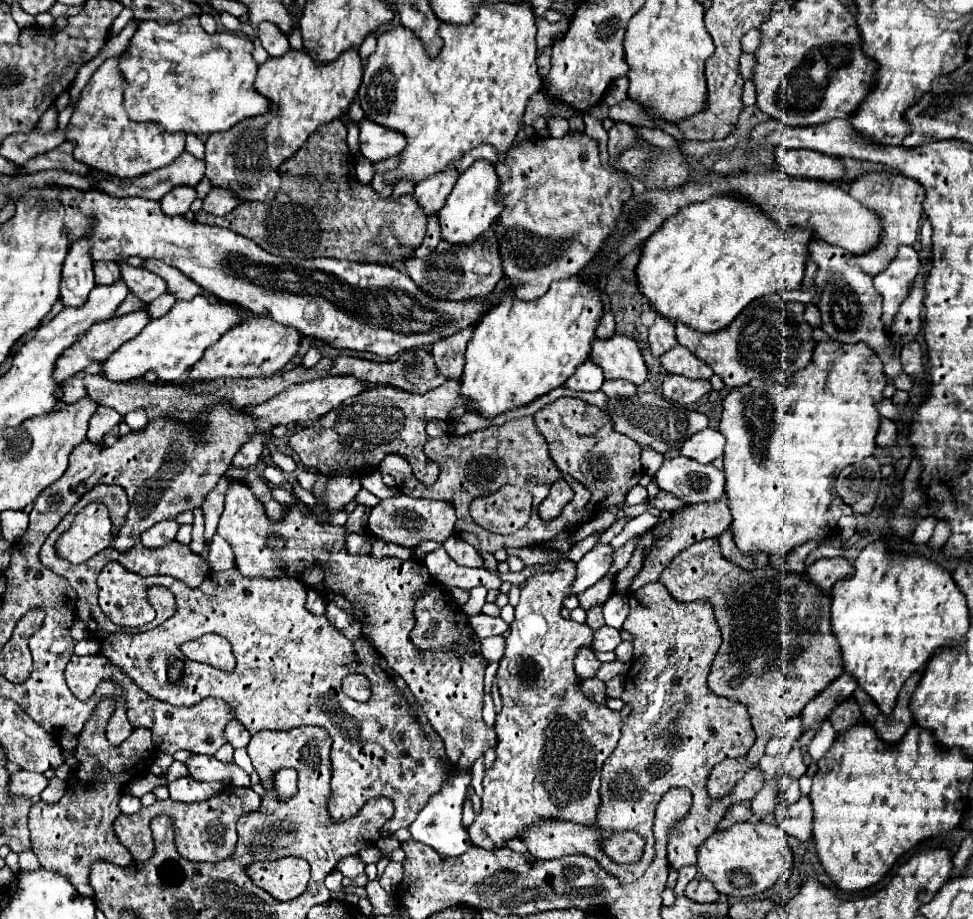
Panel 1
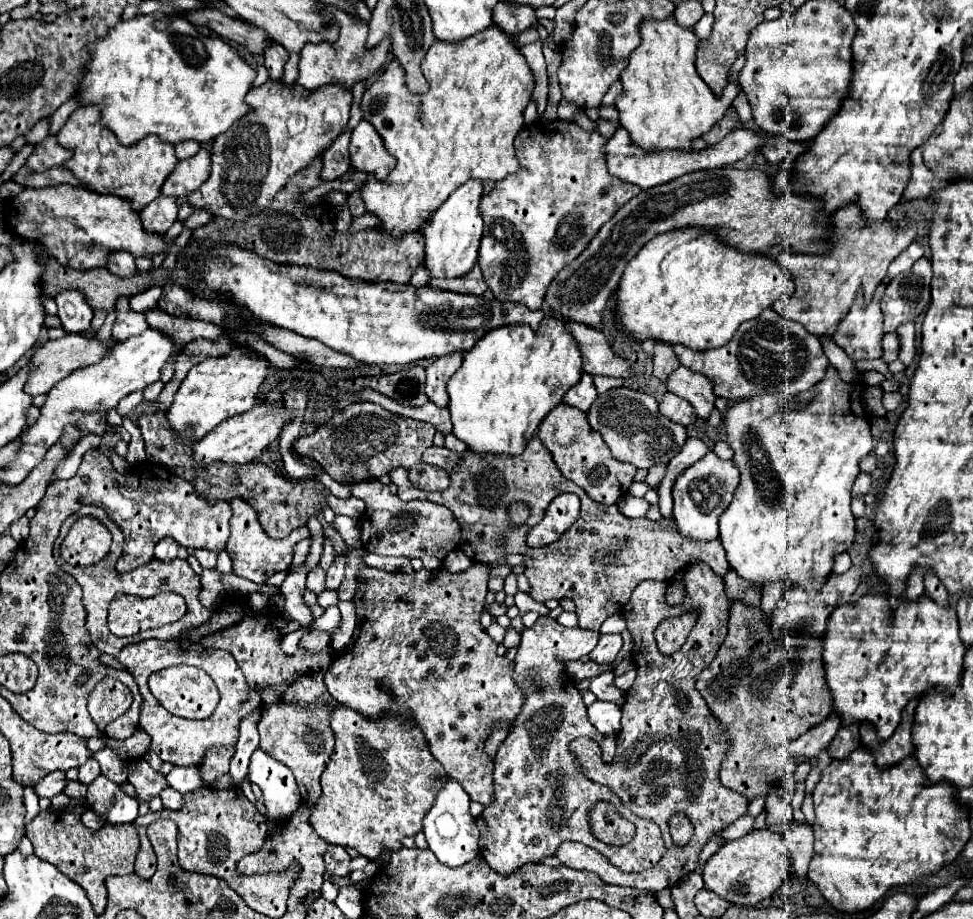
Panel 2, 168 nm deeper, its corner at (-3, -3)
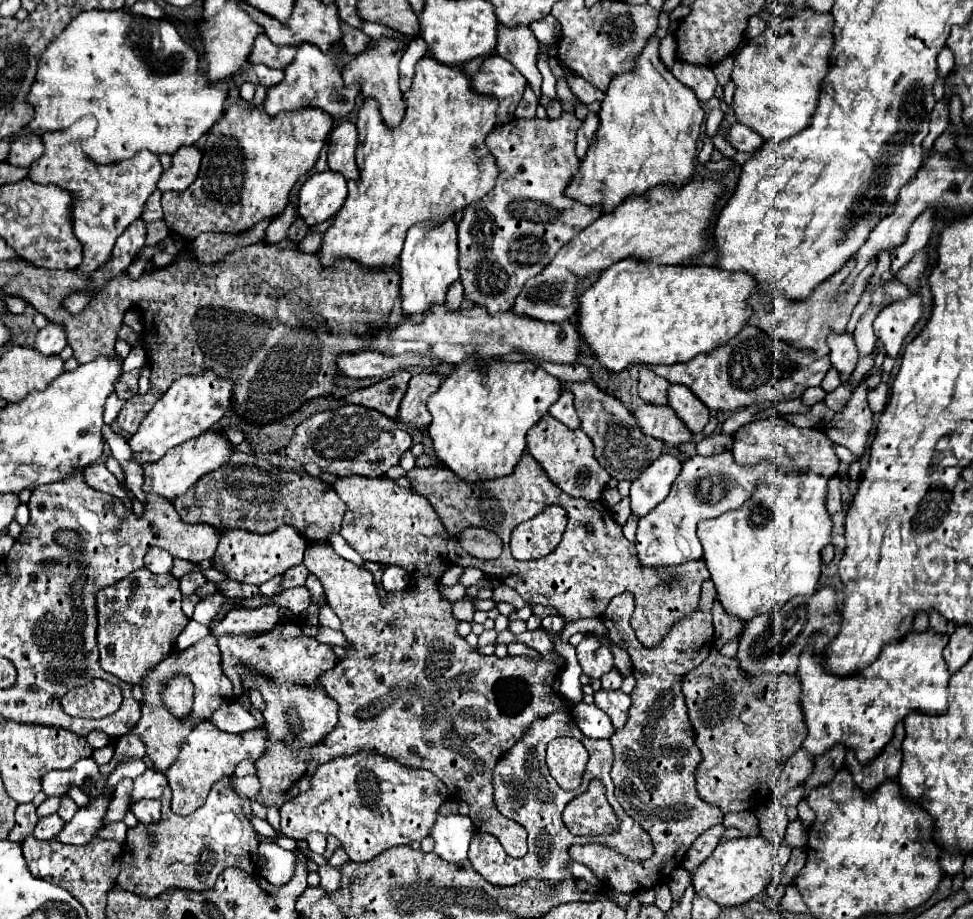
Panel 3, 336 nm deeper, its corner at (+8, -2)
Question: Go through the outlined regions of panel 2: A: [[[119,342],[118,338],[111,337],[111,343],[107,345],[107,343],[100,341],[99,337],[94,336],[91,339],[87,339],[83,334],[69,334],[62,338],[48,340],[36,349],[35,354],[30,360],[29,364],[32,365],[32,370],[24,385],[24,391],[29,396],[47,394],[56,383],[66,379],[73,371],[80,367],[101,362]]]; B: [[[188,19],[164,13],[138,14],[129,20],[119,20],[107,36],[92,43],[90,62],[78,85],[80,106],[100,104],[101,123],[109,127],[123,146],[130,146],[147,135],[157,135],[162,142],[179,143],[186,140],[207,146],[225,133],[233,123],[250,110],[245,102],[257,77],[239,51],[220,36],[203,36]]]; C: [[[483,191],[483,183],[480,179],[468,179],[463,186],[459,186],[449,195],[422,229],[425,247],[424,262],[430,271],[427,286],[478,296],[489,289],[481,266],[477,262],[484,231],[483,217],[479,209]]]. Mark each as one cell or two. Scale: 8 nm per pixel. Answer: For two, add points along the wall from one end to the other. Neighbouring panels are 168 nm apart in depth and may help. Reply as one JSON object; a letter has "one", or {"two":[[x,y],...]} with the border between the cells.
{"A":"one","B":"one","C":{"two":[[477,262],[470,271],[460,276],[430,278]]}}

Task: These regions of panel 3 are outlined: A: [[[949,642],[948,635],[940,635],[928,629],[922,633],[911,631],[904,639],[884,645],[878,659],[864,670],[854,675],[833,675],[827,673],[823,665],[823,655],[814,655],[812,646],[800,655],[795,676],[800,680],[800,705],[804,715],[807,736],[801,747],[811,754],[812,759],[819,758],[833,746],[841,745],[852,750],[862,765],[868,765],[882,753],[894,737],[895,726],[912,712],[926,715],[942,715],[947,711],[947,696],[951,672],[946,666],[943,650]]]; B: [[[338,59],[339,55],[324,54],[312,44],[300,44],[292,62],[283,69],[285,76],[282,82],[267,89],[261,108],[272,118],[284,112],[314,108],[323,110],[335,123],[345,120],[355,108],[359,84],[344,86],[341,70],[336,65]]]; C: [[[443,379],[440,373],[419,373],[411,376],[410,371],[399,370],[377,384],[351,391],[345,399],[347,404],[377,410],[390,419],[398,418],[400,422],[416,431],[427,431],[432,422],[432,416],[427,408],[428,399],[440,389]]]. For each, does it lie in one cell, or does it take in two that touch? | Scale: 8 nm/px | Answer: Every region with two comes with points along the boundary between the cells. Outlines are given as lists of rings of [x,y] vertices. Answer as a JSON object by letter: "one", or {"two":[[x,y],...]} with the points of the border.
{"A":"one","B":"one","C":{"two":[[411,376],[399,402],[399,408],[396,412],[397,417]]}}

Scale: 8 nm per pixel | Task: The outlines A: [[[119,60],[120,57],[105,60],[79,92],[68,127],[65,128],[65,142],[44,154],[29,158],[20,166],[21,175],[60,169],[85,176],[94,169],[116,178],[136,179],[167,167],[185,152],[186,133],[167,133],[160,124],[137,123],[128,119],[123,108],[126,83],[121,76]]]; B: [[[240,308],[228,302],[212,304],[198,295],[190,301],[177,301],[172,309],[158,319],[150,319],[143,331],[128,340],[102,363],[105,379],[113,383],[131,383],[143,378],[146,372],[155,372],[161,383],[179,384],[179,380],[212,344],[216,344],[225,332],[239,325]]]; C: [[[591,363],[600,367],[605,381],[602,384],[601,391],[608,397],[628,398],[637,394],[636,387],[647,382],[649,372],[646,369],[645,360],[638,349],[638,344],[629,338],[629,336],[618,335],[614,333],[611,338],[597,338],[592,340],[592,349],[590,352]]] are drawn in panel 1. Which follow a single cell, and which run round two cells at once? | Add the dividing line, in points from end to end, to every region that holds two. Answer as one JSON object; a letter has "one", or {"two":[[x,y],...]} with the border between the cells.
{"A":{"two":[[65,140],[68,139],[74,145],[73,156],[91,169]]},"B":"one","C":{"two":[[605,380],[627,379],[636,386]]}}

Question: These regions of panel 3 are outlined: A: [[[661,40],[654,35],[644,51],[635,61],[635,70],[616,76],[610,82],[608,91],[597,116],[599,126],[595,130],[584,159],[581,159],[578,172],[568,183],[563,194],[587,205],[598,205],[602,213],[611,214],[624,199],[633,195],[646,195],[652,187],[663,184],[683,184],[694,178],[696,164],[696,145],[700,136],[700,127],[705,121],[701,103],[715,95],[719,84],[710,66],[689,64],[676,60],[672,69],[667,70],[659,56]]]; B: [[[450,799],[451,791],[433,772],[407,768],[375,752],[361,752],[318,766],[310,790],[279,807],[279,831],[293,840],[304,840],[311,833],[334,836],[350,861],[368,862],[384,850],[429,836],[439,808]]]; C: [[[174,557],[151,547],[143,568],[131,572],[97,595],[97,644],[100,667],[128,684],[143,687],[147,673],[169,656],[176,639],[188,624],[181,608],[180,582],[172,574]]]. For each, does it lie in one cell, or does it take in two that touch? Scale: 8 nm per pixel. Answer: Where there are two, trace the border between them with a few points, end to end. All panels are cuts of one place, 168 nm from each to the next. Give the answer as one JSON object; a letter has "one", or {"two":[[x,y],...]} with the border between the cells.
{"A":{"two":[[670,69],[669,71],[686,85],[701,102]]},"B":"one","C":{"two":[[143,567],[145,566],[155,574],[171,573]]}}

